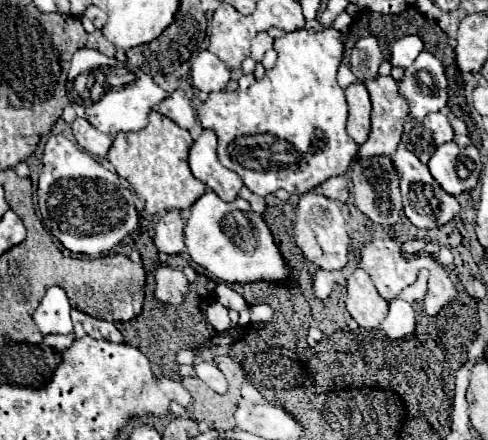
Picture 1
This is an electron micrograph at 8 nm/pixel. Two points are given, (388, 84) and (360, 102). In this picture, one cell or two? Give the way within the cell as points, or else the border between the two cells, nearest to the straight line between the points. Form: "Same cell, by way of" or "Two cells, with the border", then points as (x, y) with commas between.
Two cells, with the border (358, 146), (366, 142), (371, 130), (372, 103), (370, 93), (368, 92), (365, 83)

